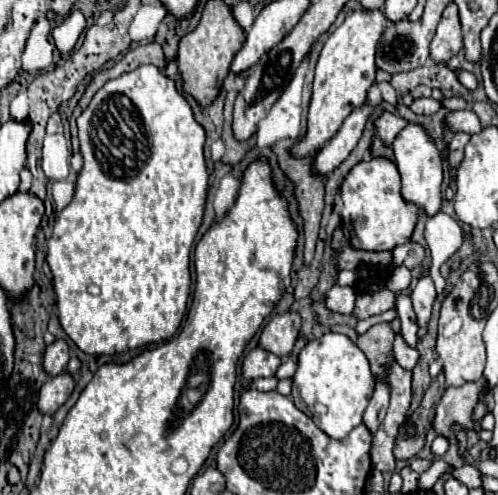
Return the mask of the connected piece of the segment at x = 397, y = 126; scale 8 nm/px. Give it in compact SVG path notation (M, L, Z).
M384 111L376 121L374 121L374 129L376 129L376 137L384 143L384 145L392 145L392 141L396 139L396 135L408 125L408 121L396 113L388 113Z

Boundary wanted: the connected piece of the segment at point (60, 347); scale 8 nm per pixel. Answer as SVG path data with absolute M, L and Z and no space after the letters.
M56 339L52 345L46 347L46 353L44 353L44 369L46 373L50 375L60 375L66 371L66 365L68 365L68 343L64 339Z

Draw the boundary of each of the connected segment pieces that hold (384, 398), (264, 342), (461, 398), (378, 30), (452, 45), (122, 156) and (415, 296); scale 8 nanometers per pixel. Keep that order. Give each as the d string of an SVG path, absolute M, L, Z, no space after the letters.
M376 379L376 389L374 395L364 411L364 425L374 433L378 429L378 425L382 423L386 409L388 409L388 401L390 401L390 385L382 379Z
M286 311L286 313L274 315L262 329L260 347L276 353L278 357L284 357L284 355L292 353L300 327L302 327L302 319L296 311Z
M470 381L462 387L448 387L446 393L442 395L442 399L436 407L434 429L440 435L448 437L450 443L456 443L450 425L460 423L460 425L464 425L466 431L472 429L472 413L474 413L474 405L478 403L480 389L482 389L482 385L478 385L476 381Z
M358 9L348 13L344 23L328 37L316 65L312 101L308 109L308 133L302 141L296 143L294 153L310 153L310 149L322 149L324 143L336 135L342 121L356 107L364 105L366 93L376 79L374 57L386 27L388 19L382 9Z
M450 3L444 13L442 21L438 23L438 31L430 45L430 57L436 63L446 63L450 57L454 57L462 49L462 31L460 31L460 19L458 19L458 7L456 3Z
M140 65L130 73L122 73L120 77L106 81L92 97L90 105L76 119L76 123L78 123L78 141L80 141L84 167L78 173L76 193L72 201L60 211L54 223L52 237L48 239L48 253L46 253L46 261L54 275L54 291L56 291L60 325L66 331L66 335L88 355L116 355L126 349L168 341L180 329L186 313L188 297L190 297L190 249L194 245L198 227L202 225L206 193L208 193L208 171L204 161L206 131L194 119L192 107L186 101L186 97L176 89L176 83L168 79L156 65Z
M424 277L416 283L414 291L412 291L412 303L414 303L414 311L416 311L416 321L418 321L418 339L422 339L428 331L428 321L430 321L430 313L432 313L432 303L436 299L436 289L430 277Z

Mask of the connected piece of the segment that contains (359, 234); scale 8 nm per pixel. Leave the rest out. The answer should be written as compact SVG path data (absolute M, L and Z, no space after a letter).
M384 157L372 161L360 161L346 175L342 187L342 225L350 233L352 249L362 251L392 251L398 245L410 241L410 235L418 221L418 207L410 205L400 195L400 173L396 165Z

